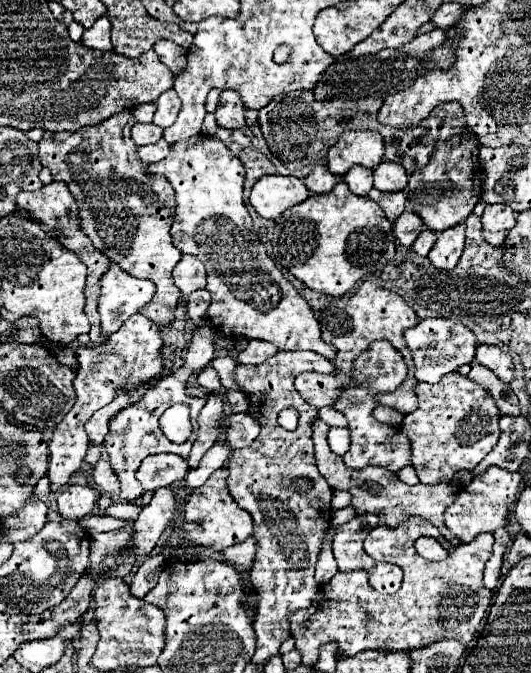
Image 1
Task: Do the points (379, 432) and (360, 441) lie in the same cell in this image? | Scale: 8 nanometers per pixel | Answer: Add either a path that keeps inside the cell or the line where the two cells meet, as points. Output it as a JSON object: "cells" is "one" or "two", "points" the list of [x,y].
{"cells":"one","points":[[359,431],[355,437]]}

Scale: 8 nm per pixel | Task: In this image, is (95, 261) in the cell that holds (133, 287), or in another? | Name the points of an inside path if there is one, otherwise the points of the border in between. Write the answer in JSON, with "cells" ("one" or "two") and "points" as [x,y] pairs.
{"cells":"two","points":[[107,337],[102,332],[101,318],[98,308],[99,297],[101,292],[100,280],[101,277],[110,269],[111,263]]}

